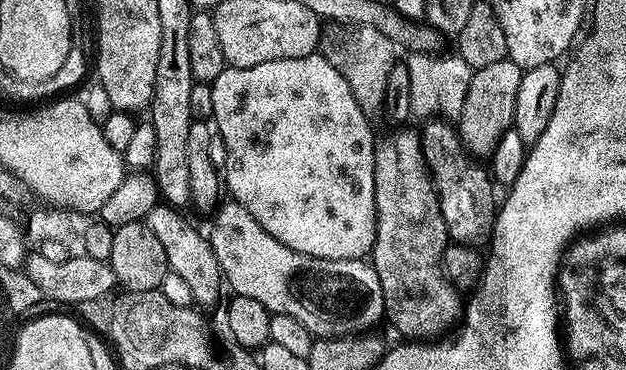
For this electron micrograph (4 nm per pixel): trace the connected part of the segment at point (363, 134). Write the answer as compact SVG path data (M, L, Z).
M319 52L299 56L298 58L284 58L283 60L267 60L267 64L255 64L255 68L234 68L226 65L219 76L211 83L213 91L211 100L215 104L212 121L215 130L227 144L227 160L223 167L223 186L228 197L238 202L255 220L259 220L261 227L269 233L279 244L287 244L295 252L303 252L312 258L326 258L327 260L362 260L368 259L373 252L375 236L377 235L377 209L375 208L375 138L369 127L370 119L359 108L355 96L347 88L347 80L327 64L327 60Z

